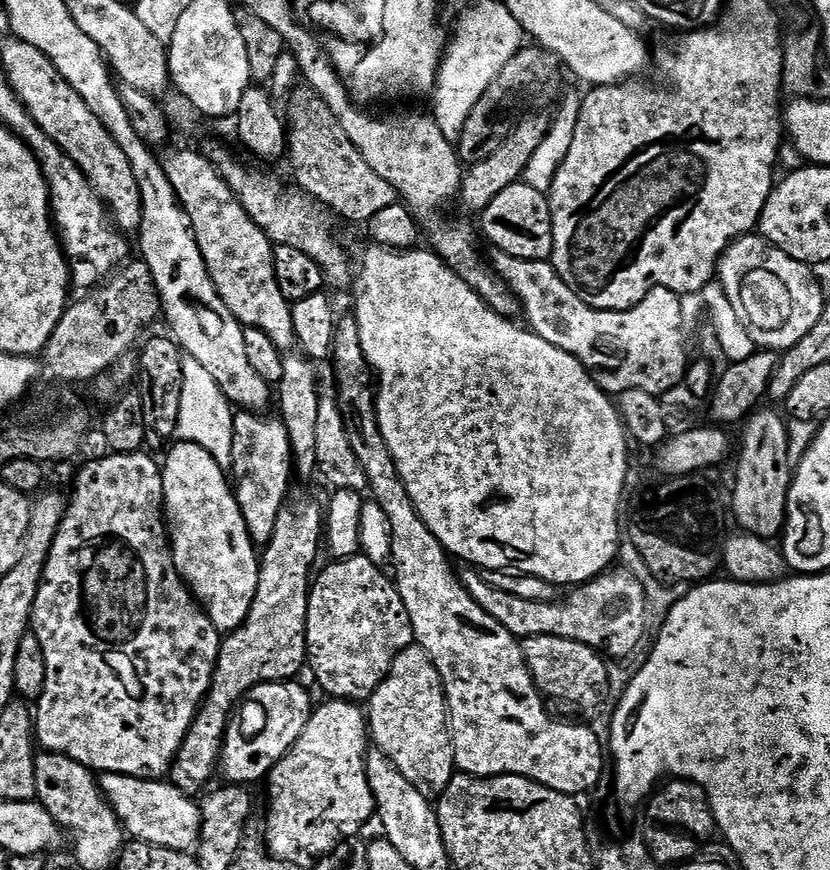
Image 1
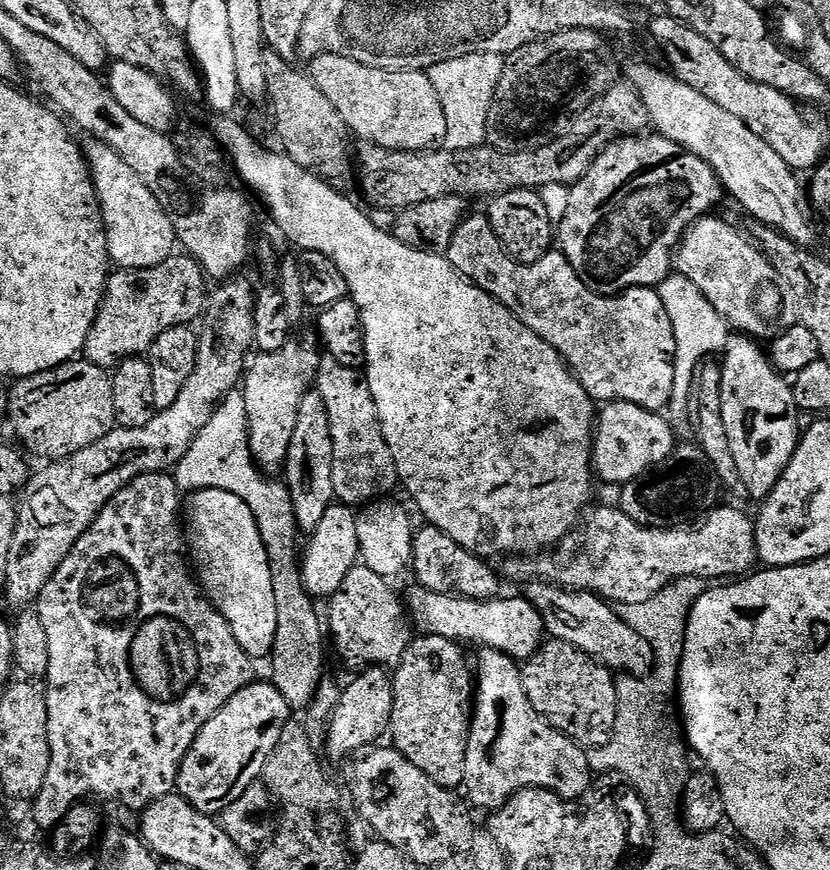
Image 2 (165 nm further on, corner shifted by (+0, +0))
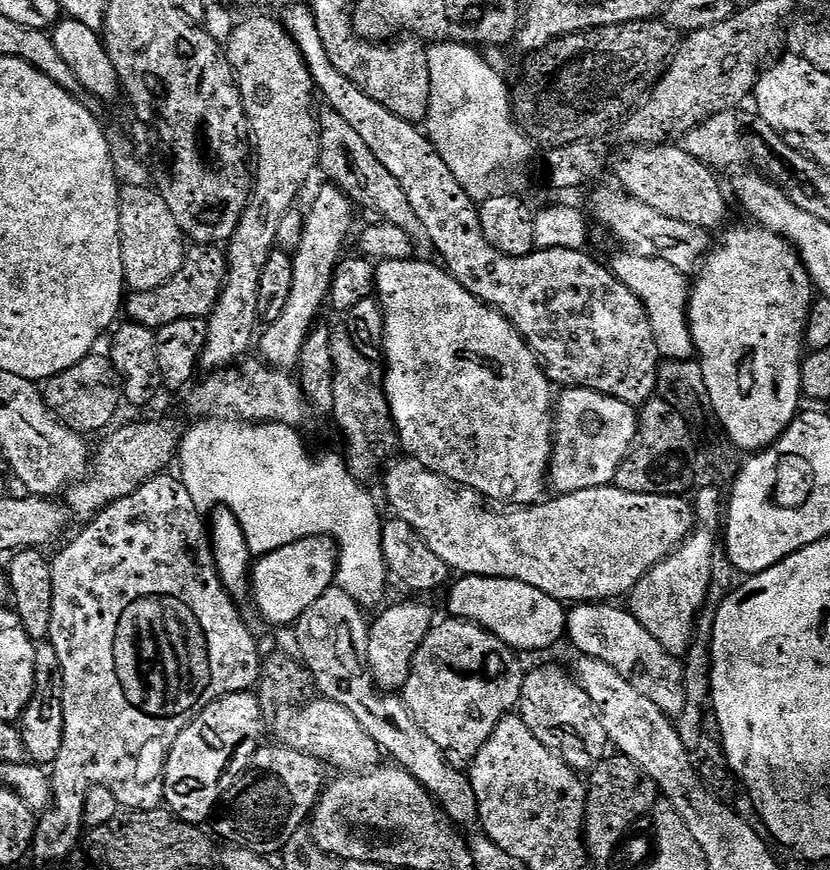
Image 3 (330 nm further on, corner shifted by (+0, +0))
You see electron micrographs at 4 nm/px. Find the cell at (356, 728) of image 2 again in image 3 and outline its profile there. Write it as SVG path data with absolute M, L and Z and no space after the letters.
M420 598L408 599L412 600L404 600L401 604L389 603L379 613L381 616L368 625L368 671L376 687L385 694L396 694L404 689L410 678L414 654L418 654L418 646L422 646L426 634L434 626L431 606L423 604Z

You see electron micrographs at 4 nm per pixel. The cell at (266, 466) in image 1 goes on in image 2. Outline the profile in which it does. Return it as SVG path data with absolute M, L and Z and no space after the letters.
M315 335L296 339L289 338L280 350L257 351L249 355L242 377L242 391L246 398L248 449L252 452L252 459L264 470L283 469L284 459L290 450L290 438L294 435L294 426L298 422L298 406L310 391L310 382L315 381L322 359Z

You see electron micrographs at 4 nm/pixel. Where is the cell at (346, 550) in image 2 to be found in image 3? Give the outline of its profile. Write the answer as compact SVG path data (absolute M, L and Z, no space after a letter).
M311 536L302 538L290 546L282 546L270 554L259 557L253 563L250 577L250 596L256 599L256 608L260 611L260 616L268 624L275 626L292 626L296 621L316 606L318 598L326 594L336 584L336 571L340 569L340 549L336 547L336 541L330 536Z

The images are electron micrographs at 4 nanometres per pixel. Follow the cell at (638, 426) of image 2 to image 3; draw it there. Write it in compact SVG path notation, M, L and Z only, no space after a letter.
M589 388L563 389L554 404L552 462L548 466L551 487L556 487L555 491L560 494L609 487L616 479L620 463L637 443L639 431L638 412L633 405Z

